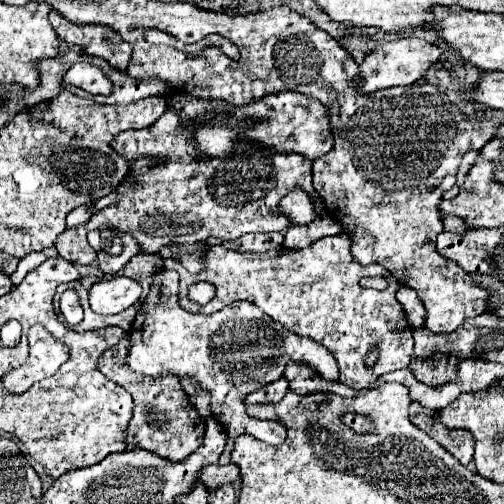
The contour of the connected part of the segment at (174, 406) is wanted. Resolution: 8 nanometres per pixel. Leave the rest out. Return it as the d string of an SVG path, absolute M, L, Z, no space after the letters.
M125 334L117 346L109 348L99 358L99 370L111 381L121 384L123 388L129 388L129 394L133 396L133 416L127 426L127 448L143 448L173 462L185 460L201 446L205 434L205 420L201 422L201 416L197 414L193 402L189 400L181 384L175 384L175 376L153 378L131 372L125 366L127 348L129 338Z

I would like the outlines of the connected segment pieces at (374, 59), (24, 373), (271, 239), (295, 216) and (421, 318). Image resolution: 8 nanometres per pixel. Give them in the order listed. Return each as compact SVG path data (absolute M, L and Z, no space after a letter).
M401 38L401 40L393 40L387 42L379 48L375 48L369 56L365 56L365 60L359 64L359 80L357 86L353 86L357 92L363 94L371 94L375 90L383 90L383 88L393 88L393 86L405 86L405 84L413 84L417 80L423 78L425 70L437 62L441 56L441 50L435 44L429 44L425 40L419 38Z
M43 326L29 330L29 360L3 378L11 394L26 392L35 382L53 376L69 358L69 348L57 342Z
M283 232L277 234L247 234L241 236L239 240L233 242L223 242L229 250L239 250L239 252L267 252L283 244Z
M301 188L283 196L283 202L279 202L279 210L287 216L287 220L291 220L291 224L311 224L317 218L309 196Z
M401 286L397 290L397 300L399 304L403 306L405 310L405 316L411 324L411 328L423 328L423 322L425 322L425 308L417 296L417 292L409 286Z

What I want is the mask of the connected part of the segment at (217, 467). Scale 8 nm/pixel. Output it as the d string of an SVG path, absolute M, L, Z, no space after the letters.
M209 464L205 466L199 473L199 479L205 483L208 492L215 492L225 484L233 484L239 478L239 468L235 468L235 464Z

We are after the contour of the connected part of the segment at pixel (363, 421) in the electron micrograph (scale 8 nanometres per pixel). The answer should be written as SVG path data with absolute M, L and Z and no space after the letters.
M345 414L345 418L343 418L343 420L345 420L345 424L347 424L349 428L353 426L353 430L355 430L355 432L365 432L365 430L369 430L369 426L371 426L371 424L367 422L367 418L357 416L357 414L351 414L351 416L349 416L349 414Z

